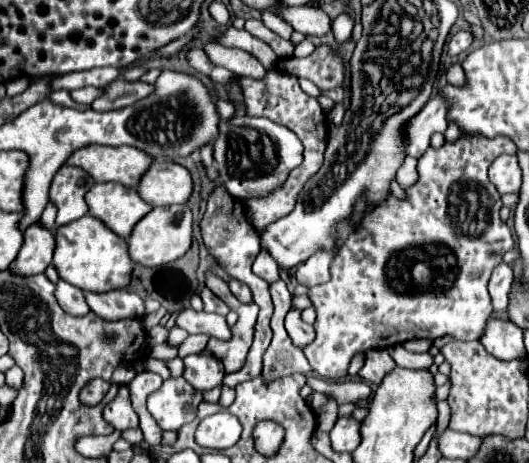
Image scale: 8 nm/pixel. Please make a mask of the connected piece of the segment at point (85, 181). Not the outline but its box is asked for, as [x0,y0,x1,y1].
[49,165,95,225]

